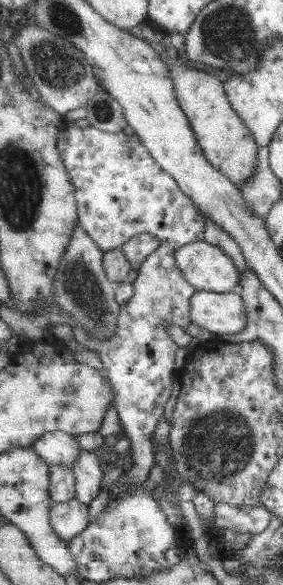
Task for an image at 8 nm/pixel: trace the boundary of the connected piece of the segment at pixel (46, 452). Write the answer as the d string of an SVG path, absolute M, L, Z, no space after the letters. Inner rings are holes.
M64 430L44 434L42 439L37 441L33 447L50 464L72 467L79 462L78 459L80 459L83 448L76 440L76 435Z

